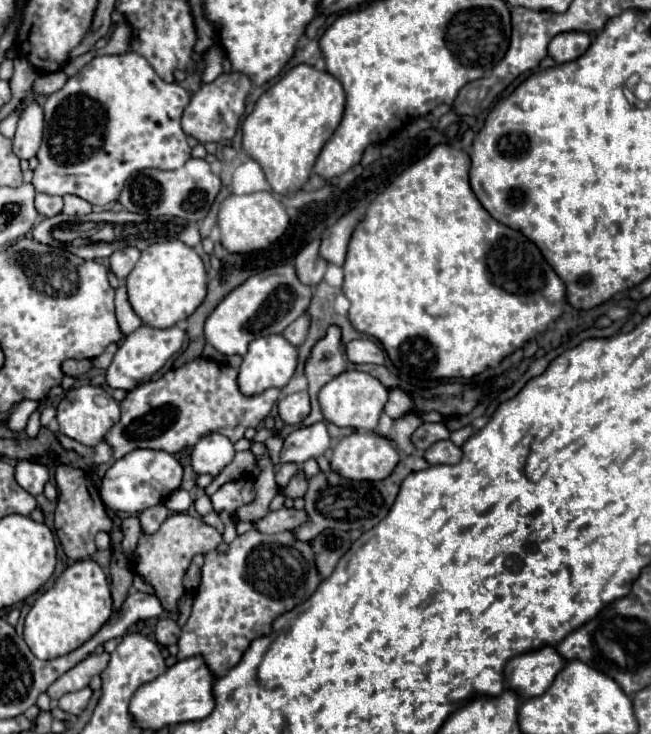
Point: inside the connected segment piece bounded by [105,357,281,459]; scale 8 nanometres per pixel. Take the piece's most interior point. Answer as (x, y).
(173, 413)

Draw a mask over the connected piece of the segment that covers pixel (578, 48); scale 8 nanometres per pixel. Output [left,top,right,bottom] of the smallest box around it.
[549,31,591,63]

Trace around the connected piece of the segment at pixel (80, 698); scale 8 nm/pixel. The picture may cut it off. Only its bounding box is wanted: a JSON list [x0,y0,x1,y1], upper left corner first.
[59,687,91,715]

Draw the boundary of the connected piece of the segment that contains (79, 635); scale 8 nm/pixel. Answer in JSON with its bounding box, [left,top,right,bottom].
[25,561,113,659]

